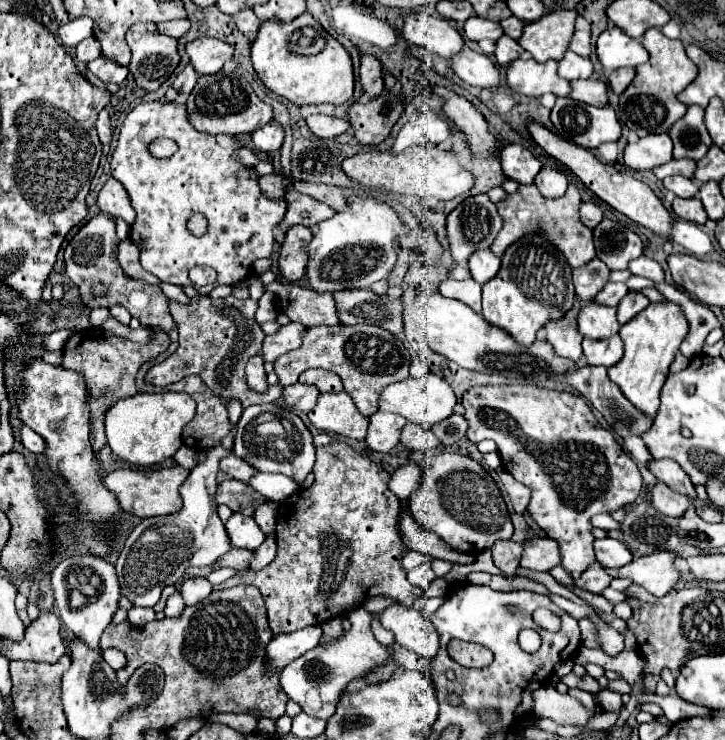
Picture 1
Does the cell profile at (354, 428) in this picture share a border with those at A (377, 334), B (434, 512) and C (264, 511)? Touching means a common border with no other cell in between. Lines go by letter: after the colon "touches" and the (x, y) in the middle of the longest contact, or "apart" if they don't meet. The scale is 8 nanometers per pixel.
A: touches (354, 404)
B: apart
C: apart

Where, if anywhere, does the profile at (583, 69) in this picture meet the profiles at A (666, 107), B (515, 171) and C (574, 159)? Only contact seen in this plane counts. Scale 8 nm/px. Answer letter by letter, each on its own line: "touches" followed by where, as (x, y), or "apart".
A: apart
B: apart
C: apart

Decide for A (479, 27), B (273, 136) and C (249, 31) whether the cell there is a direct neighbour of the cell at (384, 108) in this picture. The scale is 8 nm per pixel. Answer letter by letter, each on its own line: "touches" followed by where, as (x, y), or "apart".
A: apart
B: apart
C: apart

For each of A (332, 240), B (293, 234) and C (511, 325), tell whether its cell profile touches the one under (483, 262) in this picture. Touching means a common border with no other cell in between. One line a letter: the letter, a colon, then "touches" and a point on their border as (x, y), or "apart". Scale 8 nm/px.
A: apart
B: apart
C: touches (496, 273)

